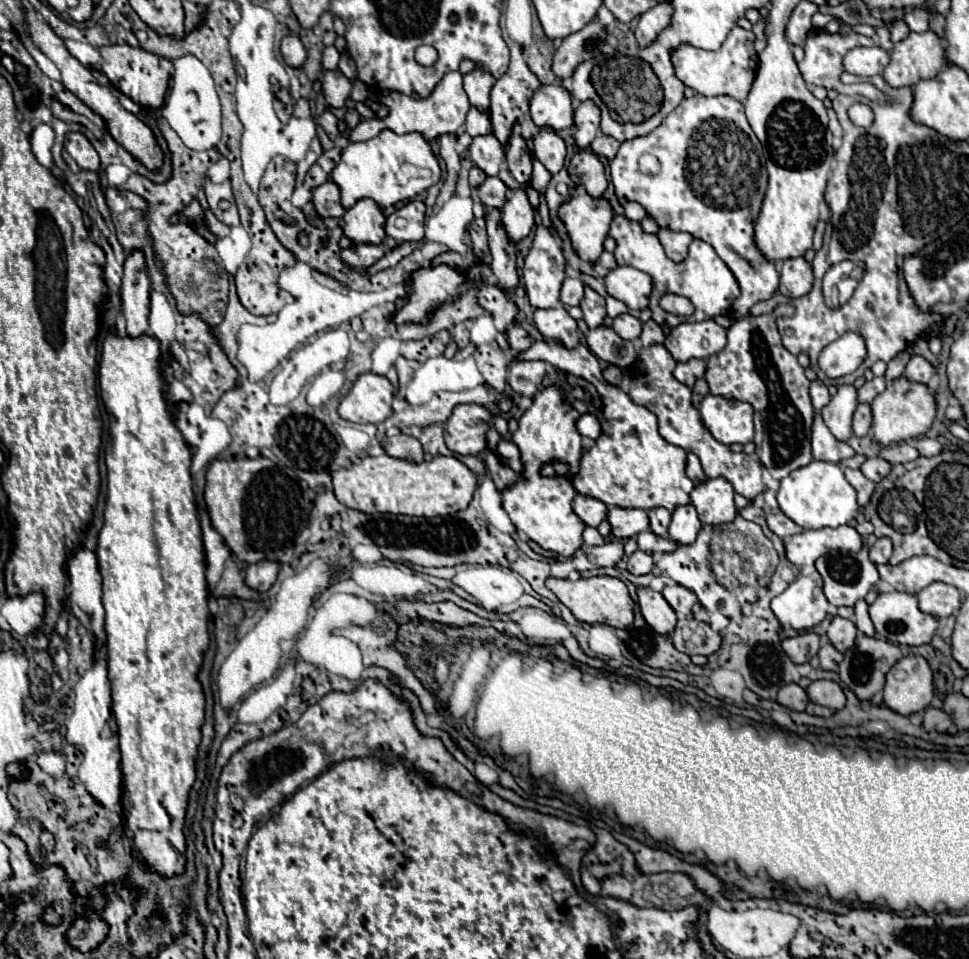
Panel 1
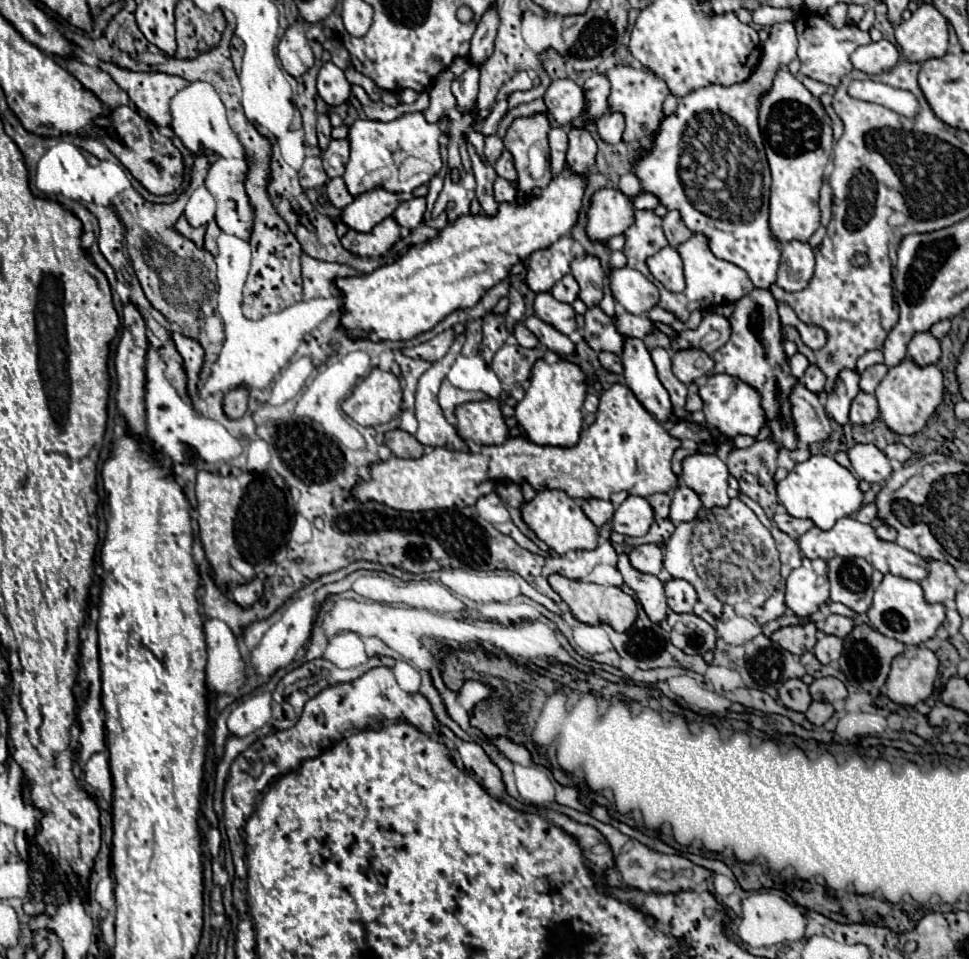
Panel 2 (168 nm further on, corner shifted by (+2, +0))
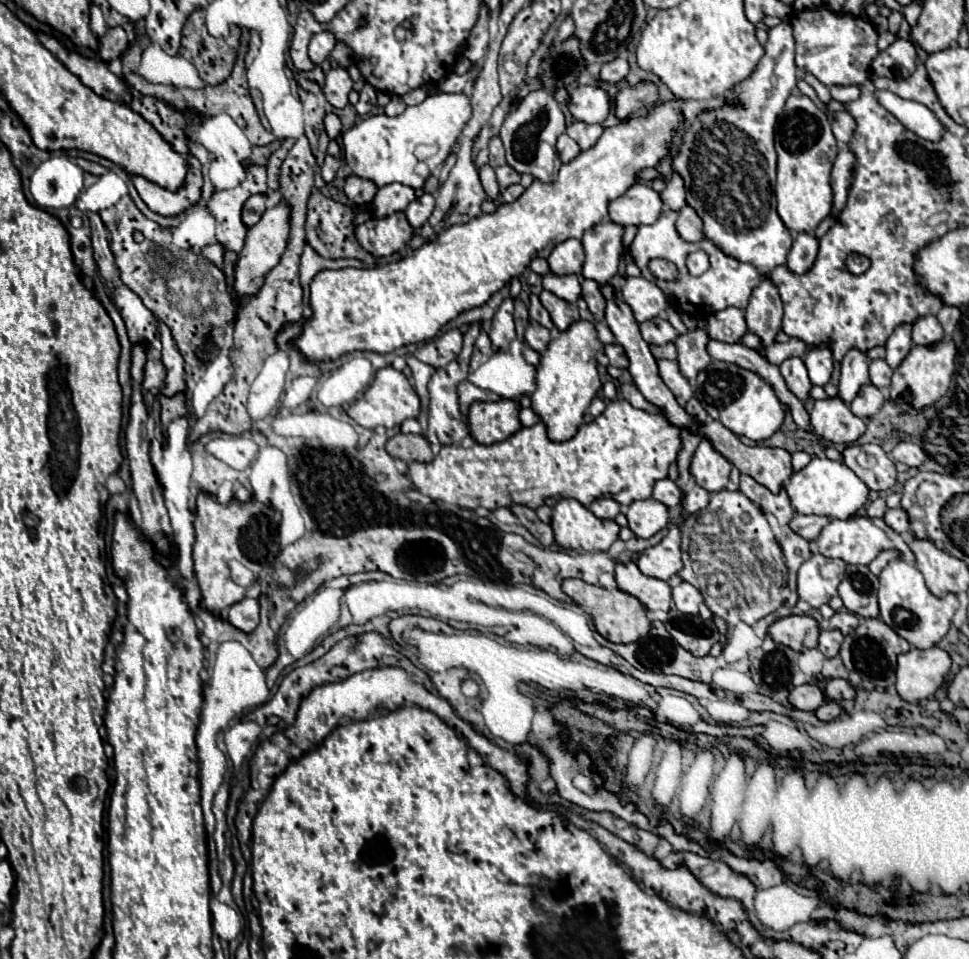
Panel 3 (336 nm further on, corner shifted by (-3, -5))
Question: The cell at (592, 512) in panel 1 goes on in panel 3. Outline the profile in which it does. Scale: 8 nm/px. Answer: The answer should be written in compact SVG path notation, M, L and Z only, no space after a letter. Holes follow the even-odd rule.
M600 497L600 499L592 501L590 511L602 519L616 519L616 515L620 513L620 503L614 501L612 497Z

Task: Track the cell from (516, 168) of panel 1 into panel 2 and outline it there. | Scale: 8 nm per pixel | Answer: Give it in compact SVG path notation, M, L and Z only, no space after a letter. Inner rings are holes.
M503 150L501 158L499 158L497 164L495 164L495 172L497 172L501 178L505 178L505 180L515 182L517 172L515 172L515 166L513 166L513 156L511 156L511 152Z

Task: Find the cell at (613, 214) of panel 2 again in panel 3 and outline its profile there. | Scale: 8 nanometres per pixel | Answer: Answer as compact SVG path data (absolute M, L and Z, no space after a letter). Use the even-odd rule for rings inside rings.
M646 183L632 185L622 197L614 199L608 207L610 219L620 225L648 225L660 217L664 201Z

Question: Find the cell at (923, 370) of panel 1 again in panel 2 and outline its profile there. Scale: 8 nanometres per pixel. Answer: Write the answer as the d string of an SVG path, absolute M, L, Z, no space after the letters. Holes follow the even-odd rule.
M921 332L921 334L915 334L913 340L909 342L907 356L911 356L911 360L915 360L915 364L923 368L927 364L939 362L941 348L939 348L939 342L929 332Z

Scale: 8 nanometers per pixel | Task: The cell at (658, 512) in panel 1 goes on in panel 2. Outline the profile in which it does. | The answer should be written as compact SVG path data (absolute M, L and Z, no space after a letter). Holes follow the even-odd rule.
M653 494L647 498L647 502L651 504L655 518L659 520L667 520L669 518L669 504L671 504L671 496L669 494Z

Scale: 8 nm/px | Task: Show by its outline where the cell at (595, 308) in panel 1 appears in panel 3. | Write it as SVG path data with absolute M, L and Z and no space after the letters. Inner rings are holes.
M614 221L596 223L582 237L582 245L586 251L586 261L582 267L582 275L588 279L606 285L608 279L616 275L618 261L622 255L622 233L624 225L616 225Z

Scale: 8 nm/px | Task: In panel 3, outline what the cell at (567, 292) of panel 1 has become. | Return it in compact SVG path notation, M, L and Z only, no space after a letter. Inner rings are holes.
M546 273L542 277L542 285L568 303L574 303L580 297L580 277L578 275L556 277L554 273Z

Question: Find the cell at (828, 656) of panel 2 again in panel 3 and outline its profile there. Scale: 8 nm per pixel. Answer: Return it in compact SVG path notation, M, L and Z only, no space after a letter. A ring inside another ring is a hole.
M822 629L820 631L820 641L818 641L818 649L826 655L826 657L836 657L840 651L844 635L838 629Z

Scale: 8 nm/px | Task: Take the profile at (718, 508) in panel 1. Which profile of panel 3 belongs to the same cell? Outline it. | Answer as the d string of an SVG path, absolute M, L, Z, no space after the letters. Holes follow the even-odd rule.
M704 437L692 457L692 465L690 465L690 473L694 477L694 481L702 487L706 487L708 491L718 491L724 489L728 483L728 475L732 471L732 463L718 453L712 443Z

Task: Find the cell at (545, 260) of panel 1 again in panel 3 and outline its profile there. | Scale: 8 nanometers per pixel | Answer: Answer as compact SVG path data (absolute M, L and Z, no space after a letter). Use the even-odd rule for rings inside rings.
M568 239L554 247L554 251L548 257L550 271L556 275L580 275L582 263L584 263L584 249L580 239Z

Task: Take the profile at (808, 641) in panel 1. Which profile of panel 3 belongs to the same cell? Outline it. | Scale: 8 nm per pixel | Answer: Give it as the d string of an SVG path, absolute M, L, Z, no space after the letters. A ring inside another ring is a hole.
M810 615L780 617L768 627L768 633L776 643L782 643L794 651L818 645L818 623Z

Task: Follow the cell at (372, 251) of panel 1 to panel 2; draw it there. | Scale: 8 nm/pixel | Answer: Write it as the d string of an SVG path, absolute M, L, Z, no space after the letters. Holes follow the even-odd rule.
M387 218L381 224L377 224L369 234L349 230L341 238L341 244L343 248L347 248L357 256L377 258L383 256L397 242L397 238L399 238L399 226L393 218Z

